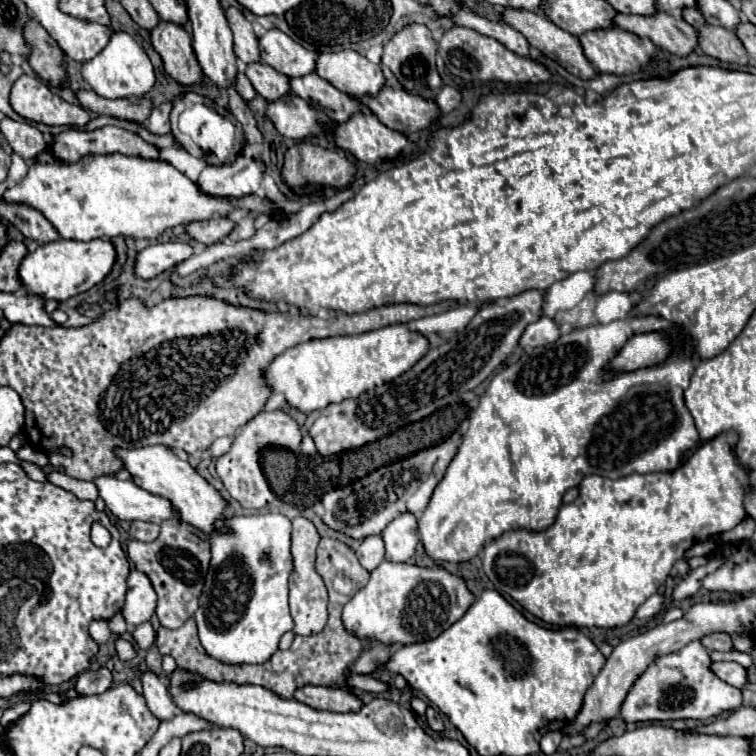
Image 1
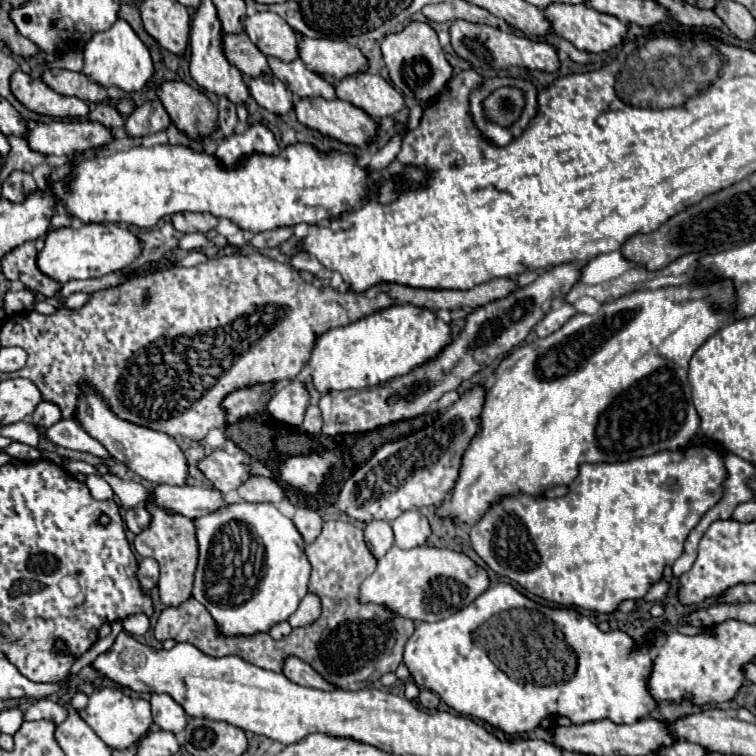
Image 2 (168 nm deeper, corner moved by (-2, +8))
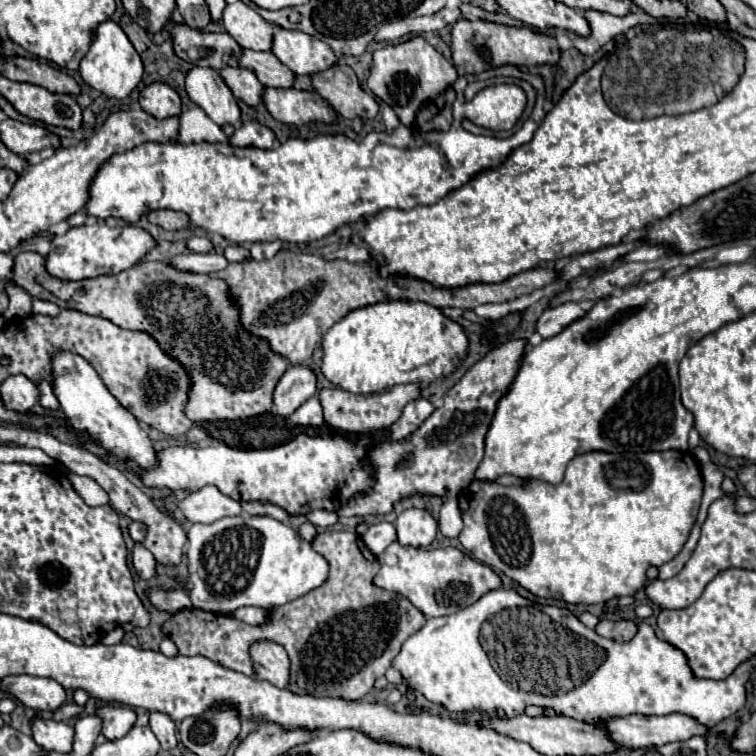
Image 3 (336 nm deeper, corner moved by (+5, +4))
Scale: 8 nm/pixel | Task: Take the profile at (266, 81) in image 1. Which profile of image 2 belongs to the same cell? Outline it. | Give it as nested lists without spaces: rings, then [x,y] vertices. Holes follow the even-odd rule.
[[[244,32],[222,34],[222,52],[226,60],[246,76],[260,76],[268,72],[266,56],[250,42]]]

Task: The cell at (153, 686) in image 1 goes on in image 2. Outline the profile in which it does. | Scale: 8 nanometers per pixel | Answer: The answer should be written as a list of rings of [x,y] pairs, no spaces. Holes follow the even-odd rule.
[[[152,694],[150,704],[152,704],[154,724],[160,730],[166,730],[166,732],[172,732],[172,734],[180,734],[186,728],[186,722],[188,722],[186,712],[168,694]]]

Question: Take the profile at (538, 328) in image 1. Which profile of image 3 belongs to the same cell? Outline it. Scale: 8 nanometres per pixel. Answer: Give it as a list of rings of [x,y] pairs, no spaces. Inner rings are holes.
[[[565,302],[561,306],[555,306],[555,308],[547,308],[539,320],[537,320],[537,326],[535,330],[539,332],[541,338],[551,338],[555,334],[559,334],[565,326],[569,326],[573,320],[581,318],[585,312],[579,308],[579,304],[575,302]]]

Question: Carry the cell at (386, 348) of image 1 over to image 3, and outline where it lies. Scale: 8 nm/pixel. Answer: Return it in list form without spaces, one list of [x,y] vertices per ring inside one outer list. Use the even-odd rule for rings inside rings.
[[[379,302],[349,312],[323,336],[321,374],[353,394],[381,392],[397,384],[433,382],[455,370],[453,356],[467,352],[463,328],[425,302]]]

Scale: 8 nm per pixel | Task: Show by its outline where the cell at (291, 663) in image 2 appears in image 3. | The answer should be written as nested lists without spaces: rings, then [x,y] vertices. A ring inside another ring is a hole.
[[[255,642],[251,646],[251,658],[255,666],[255,680],[269,680],[277,688],[285,688],[289,684],[289,656],[275,642]]]

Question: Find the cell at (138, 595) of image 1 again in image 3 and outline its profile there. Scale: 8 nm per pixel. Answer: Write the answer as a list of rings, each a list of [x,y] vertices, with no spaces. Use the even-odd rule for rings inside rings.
[[[135,544],[135,550],[133,550],[133,568],[145,580],[155,576],[155,558],[153,558],[153,554],[143,544]]]

